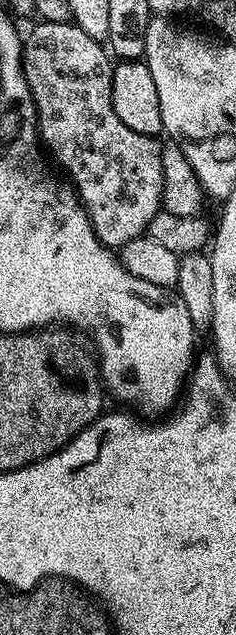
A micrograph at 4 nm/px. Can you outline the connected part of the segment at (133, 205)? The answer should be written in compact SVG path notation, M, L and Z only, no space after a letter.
M47 20L44 22L37 22L37 25L30 30L29 37L27 35L24 37L23 47L21 49L21 63L25 70L25 77L29 83L29 94L33 98L33 108L35 109L37 130L40 139L43 141L47 152L47 147L49 147L50 154L61 163L62 170L70 176L68 179L71 181L72 187L75 189L77 195L81 197L81 203L85 206L85 213L89 215L89 220L93 223L95 234L100 238L102 244L104 244L106 248L119 250L127 242L131 242L135 238L146 235L149 230L151 218L155 218L155 214L162 211L162 145L158 143L154 137L135 134L135 130L131 130L128 126L123 126L123 122L119 122L119 114L115 114L113 103L111 102L111 78L113 77L114 61L111 59L106 45L102 43L102 41L91 38L91 34L83 34L83 30L79 30L79 26L75 23L66 22L65 20Z

